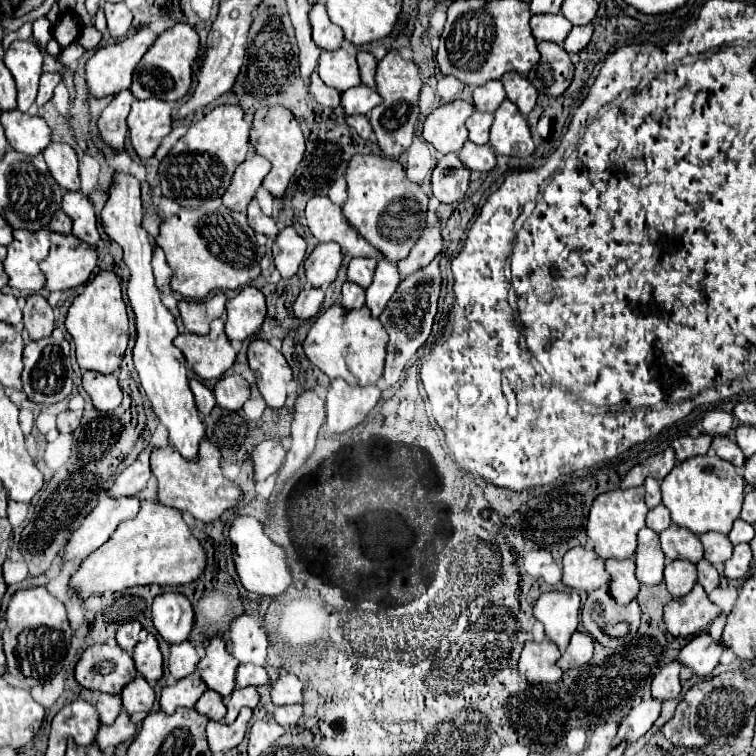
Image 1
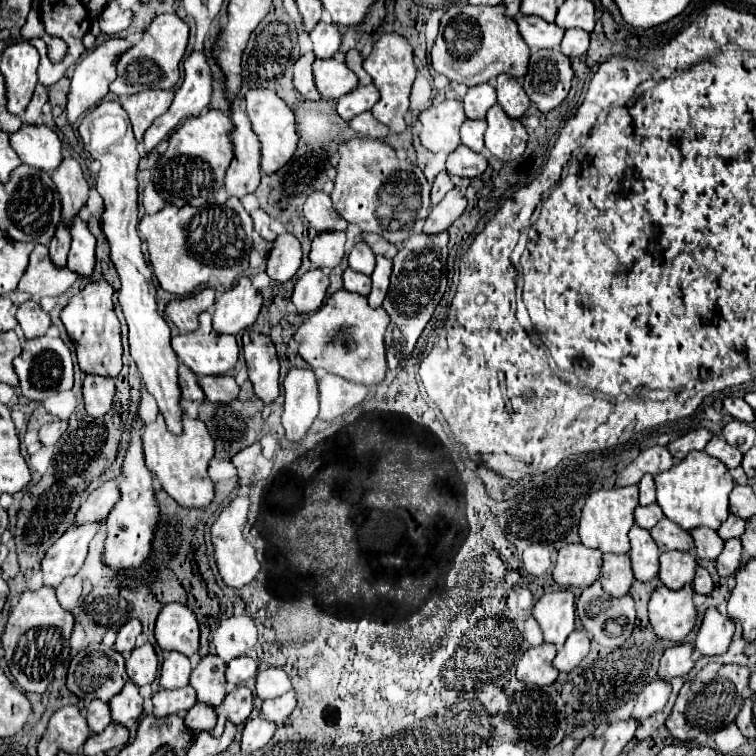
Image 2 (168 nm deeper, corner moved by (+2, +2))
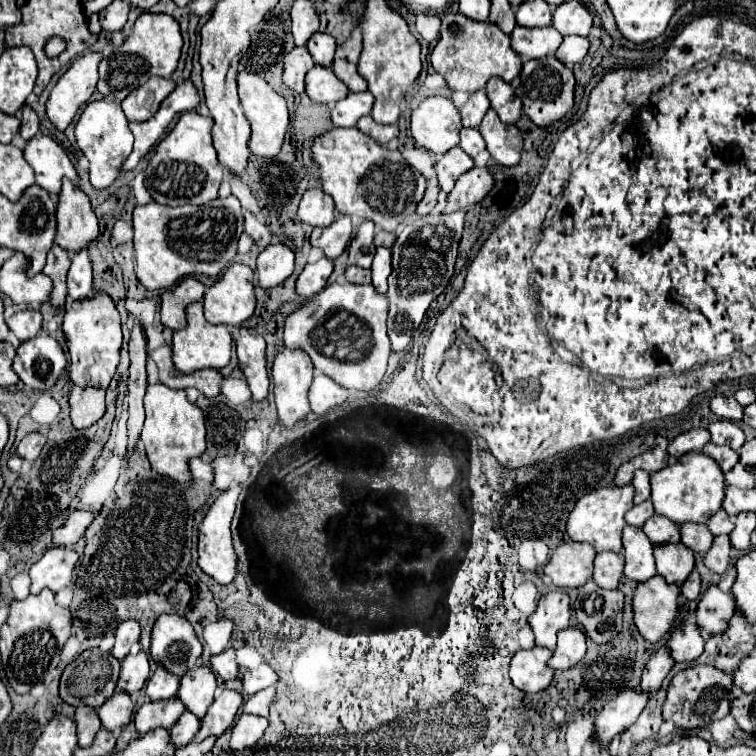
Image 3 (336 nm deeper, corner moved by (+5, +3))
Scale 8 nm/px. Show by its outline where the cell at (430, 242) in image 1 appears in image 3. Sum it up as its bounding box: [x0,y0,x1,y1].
[443,167,493,213]

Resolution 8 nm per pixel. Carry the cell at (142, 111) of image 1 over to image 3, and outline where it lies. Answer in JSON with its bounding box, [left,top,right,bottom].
[121,77,177,123]

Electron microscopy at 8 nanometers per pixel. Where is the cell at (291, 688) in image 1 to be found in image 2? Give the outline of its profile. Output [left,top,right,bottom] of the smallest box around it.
[256,668,292,698]

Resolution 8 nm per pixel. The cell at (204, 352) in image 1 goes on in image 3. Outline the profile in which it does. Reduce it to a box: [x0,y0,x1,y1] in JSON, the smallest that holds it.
[173,303,231,373]

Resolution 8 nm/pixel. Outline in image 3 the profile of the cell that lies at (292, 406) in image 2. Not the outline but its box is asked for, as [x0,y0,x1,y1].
[271,349,313,429]

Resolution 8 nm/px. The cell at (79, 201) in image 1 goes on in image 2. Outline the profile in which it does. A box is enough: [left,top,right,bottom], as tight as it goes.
[68,218,96,278]

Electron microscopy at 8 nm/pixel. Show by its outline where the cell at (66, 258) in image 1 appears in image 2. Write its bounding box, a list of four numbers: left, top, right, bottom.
[18,244,78,298]

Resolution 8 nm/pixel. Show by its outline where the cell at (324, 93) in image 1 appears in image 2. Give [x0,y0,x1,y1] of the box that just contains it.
[294,52,320,100]

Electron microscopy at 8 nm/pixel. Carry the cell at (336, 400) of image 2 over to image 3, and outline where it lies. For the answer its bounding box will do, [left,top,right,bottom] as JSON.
[309,375,349,415]

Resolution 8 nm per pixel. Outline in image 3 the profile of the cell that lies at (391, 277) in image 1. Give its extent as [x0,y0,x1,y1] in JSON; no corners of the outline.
[371,247,391,293]

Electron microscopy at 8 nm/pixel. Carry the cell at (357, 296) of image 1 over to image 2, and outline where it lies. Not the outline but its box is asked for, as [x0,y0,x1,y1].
[344,268,372,296]

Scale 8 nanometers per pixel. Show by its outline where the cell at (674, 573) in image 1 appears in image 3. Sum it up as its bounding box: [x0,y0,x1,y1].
[655,543,693,585]

